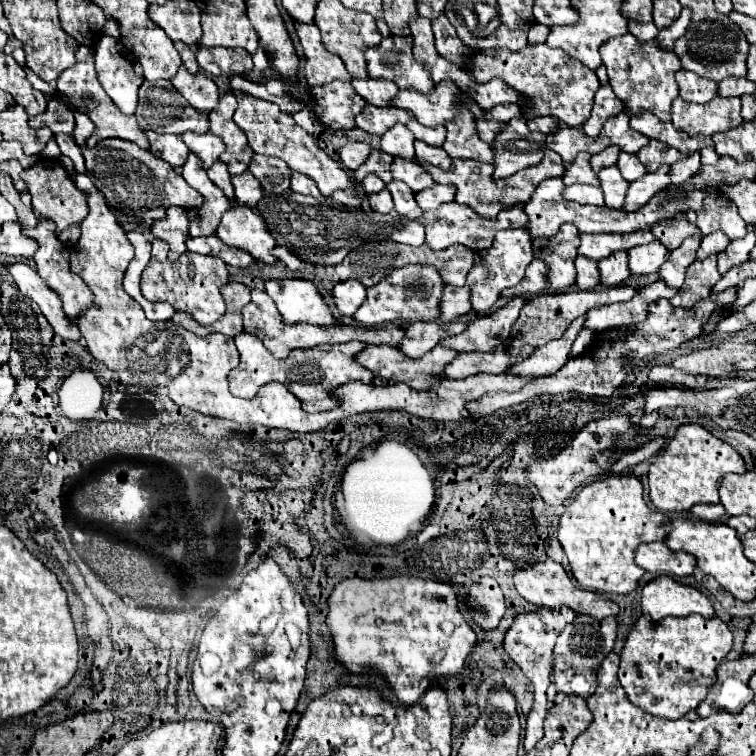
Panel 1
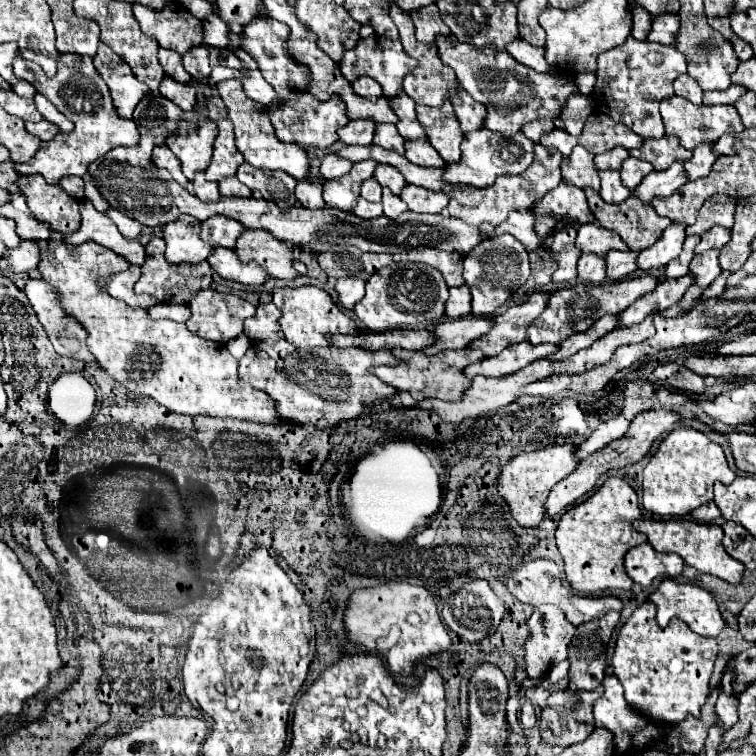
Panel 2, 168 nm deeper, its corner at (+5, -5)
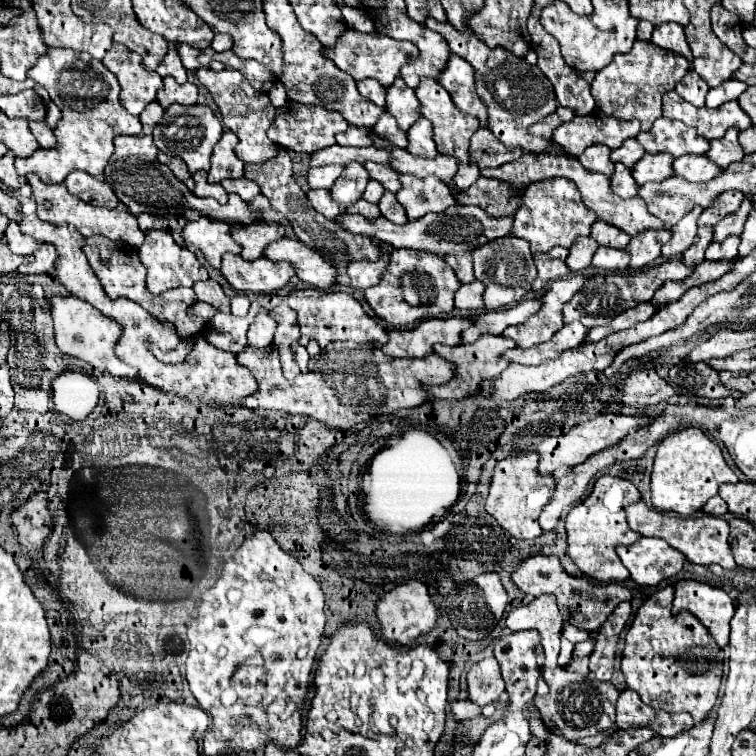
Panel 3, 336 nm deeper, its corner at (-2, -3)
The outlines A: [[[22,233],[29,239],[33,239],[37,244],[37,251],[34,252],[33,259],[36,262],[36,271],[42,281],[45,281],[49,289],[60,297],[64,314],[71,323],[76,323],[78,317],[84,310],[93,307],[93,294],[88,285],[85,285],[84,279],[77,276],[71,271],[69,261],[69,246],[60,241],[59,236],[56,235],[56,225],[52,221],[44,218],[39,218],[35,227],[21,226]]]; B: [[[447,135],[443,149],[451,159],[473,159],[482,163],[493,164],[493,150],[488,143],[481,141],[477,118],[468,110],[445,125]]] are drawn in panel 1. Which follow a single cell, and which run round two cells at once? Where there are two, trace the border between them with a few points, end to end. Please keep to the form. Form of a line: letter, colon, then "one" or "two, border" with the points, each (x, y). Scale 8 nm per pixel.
A: one
B: one

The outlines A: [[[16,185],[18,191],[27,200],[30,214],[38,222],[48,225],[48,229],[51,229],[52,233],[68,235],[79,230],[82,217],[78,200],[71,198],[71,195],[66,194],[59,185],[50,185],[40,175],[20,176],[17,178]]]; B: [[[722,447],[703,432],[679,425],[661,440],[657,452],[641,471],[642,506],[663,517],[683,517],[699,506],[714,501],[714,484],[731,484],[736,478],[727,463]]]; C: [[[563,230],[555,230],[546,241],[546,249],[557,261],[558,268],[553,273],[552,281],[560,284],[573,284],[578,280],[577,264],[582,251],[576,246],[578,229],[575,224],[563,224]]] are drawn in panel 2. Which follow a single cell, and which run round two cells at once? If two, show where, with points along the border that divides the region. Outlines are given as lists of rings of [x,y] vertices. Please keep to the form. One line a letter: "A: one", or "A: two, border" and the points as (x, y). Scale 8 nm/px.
A: one
B: one
C: one

